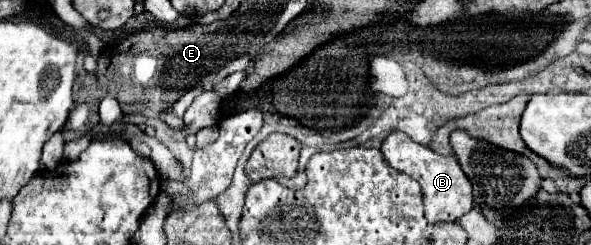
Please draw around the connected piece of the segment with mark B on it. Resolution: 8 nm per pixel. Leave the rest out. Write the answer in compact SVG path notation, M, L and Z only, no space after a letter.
M390 132L388 138L382 144L382 154L386 158L386 162L416 178L418 184L422 186L422 194L424 194L424 206L426 206L426 218L430 222L442 222L442 220L458 220L462 218L466 212L472 210L472 184L466 178L466 174L462 172L456 156L442 156L436 154L434 150L430 150L424 144L414 142L410 136L406 136L404 132Z

